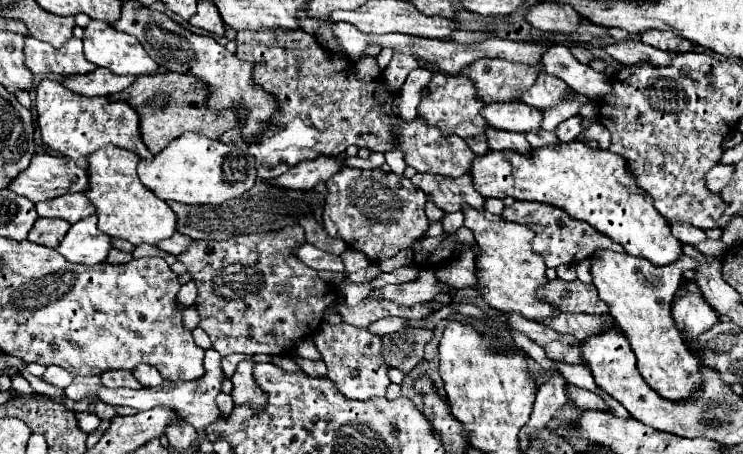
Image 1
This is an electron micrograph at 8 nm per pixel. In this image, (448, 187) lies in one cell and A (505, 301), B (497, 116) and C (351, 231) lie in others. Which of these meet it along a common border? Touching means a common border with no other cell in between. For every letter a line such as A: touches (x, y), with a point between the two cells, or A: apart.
A: touches (473, 208)
B: apart
C: touches (419, 188)

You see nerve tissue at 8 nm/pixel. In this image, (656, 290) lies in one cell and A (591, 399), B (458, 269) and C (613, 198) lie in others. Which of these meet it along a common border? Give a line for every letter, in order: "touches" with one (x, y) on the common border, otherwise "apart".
A: apart
B: apart
C: touches (650, 260)

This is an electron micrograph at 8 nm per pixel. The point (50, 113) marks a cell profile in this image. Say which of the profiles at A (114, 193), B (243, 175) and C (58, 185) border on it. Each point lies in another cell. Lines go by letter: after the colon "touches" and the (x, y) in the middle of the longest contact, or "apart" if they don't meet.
A: touches (117, 146)
B: touches (147, 159)
C: touches (71, 157)

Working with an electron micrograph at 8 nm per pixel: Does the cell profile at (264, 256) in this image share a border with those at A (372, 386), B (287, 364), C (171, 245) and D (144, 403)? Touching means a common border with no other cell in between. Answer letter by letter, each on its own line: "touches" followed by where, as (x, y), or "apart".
A: touches (317, 328)
B: touches (282, 354)
C: touches (187, 249)
D: touches (217, 351)

